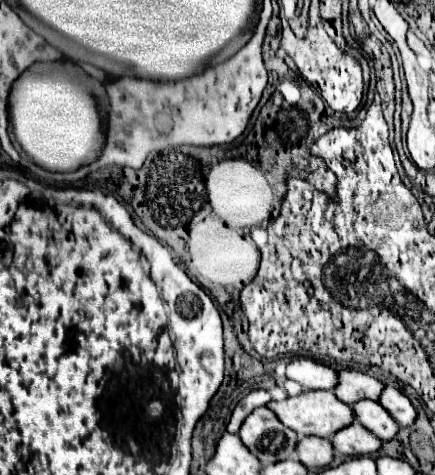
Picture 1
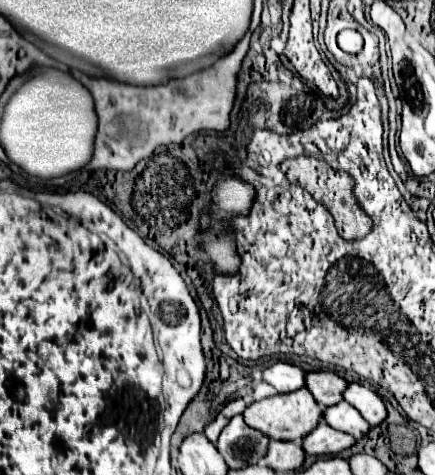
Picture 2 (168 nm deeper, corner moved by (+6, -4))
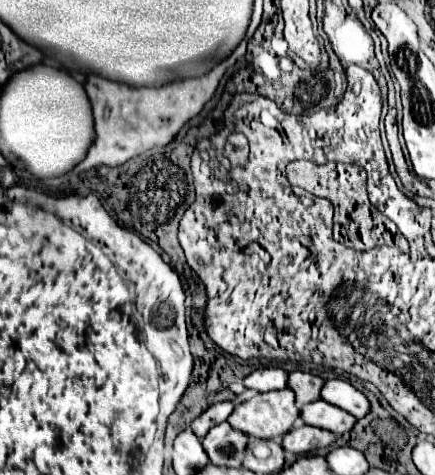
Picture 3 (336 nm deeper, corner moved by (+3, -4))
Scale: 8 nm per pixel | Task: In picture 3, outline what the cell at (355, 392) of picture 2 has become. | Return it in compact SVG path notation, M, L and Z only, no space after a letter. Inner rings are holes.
M327 380L321 388L321 400L353 414L355 418L369 412L369 400L345 380Z

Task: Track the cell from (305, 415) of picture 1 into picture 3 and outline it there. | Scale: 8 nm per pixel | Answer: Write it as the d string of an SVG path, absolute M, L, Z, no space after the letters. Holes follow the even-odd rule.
M289 388L255 394L251 400L235 406L227 422L247 436L281 438L297 420L295 396Z

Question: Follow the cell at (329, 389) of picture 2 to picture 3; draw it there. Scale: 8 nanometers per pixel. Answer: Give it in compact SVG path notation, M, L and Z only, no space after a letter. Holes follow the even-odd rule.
M291 372L287 378L287 388L295 392L297 408L319 400L319 390L323 382L325 382L323 378L309 374L309 372Z

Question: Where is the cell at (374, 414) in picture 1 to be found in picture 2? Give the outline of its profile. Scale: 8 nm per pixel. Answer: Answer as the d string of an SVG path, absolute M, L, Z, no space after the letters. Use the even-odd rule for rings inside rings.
M342 402L342 404L334 404L330 408L324 410L324 422L330 424L332 428L340 430L340 432L348 432L352 434L356 440L362 438L364 434L370 432L370 424L360 416L360 412L356 408L352 408L350 404Z

